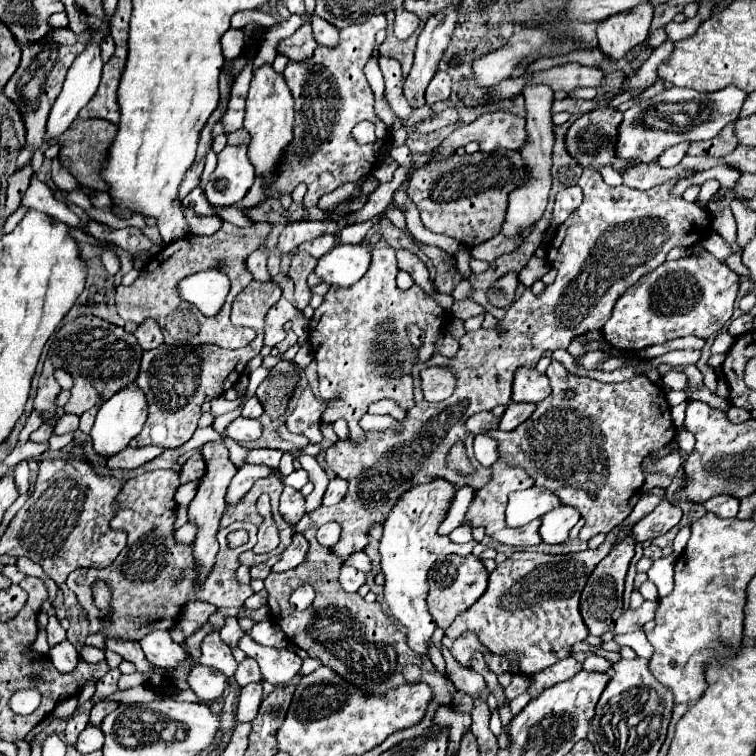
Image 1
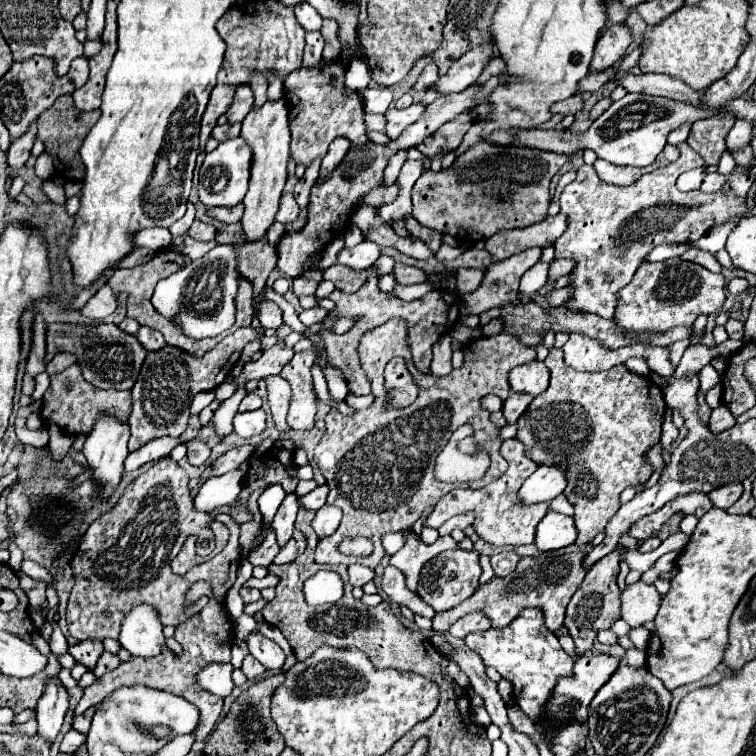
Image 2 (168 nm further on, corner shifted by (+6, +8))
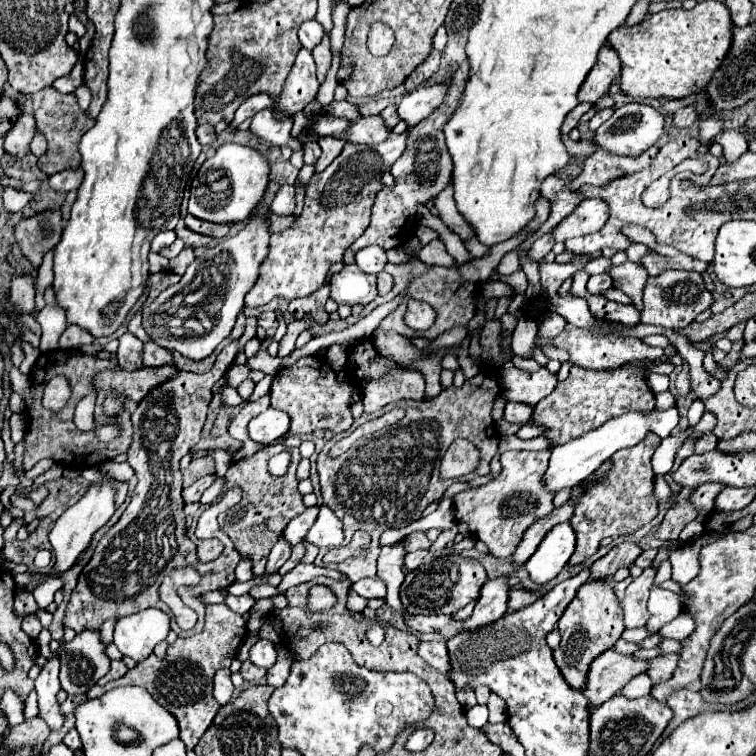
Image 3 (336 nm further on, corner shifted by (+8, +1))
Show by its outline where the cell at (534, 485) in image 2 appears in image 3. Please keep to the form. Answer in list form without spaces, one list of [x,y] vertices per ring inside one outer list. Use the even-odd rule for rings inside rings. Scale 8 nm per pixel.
[[[668,408],[668,410],[652,410],[650,414],[642,414],[642,412],[628,412],[628,414],[622,414],[618,418],[612,418],[610,422],[606,422],[604,426],[596,428],[596,430],[590,430],[586,434],[582,434],[580,438],[572,440],[572,442],[566,442],[562,446],[556,446],[552,448],[552,456],[550,456],[550,466],[542,478],[542,486],[556,494],[564,488],[572,488],[580,482],[584,482],[588,478],[588,474],[596,472],[598,466],[602,462],[606,462],[616,450],[620,448],[628,448],[628,446],[634,446],[636,442],[640,442],[650,430],[654,434],[658,434],[660,438],[666,438],[670,436],[670,432],[678,426],[678,408]]]

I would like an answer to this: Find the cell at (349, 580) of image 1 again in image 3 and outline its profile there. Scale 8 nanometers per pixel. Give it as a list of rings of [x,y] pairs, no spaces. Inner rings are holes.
[[[374,576],[374,578],[362,578],[352,584],[352,590],[360,594],[362,598],[384,598],[386,596],[386,584]]]

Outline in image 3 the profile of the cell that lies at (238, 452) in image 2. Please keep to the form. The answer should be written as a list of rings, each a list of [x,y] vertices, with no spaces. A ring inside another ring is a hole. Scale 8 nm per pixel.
[[[206,474],[206,476],[198,478],[192,486],[184,488],[184,492],[182,492],[184,502],[198,502],[198,500],[200,500],[200,496],[202,496],[202,492],[204,492],[206,488],[210,488],[214,480],[216,480],[216,476],[214,476],[214,474]]]

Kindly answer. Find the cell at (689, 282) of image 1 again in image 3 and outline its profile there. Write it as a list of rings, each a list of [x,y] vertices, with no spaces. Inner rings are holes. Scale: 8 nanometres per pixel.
[[[664,270],[658,276],[650,276],[644,286],[644,310],[640,312],[640,322],[678,330],[694,322],[694,318],[706,308],[710,308],[712,304],[714,304],[714,296],[704,286],[702,276],[698,272]]]

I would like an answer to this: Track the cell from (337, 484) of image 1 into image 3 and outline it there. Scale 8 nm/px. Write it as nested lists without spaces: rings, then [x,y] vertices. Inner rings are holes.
[[[316,504],[316,506],[310,506],[310,508],[306,508],[302,514],[298,514],[296,518],[292,518],[292,522],[288,522],[288,526],[286,526],[286,530],[284,530],[284,536],[286,536],[286,540],[288,540],[292,546],[304,540],[306,532],[310,530],[310,526],[312,526],[312,524],[316,522],[316,518],[318,518],[318,510],[320,510],[318,504]]]

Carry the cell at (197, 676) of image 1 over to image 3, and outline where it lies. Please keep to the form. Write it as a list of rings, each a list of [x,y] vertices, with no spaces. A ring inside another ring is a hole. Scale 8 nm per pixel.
[[[218,670],[214,676],[214,698],[220,704],[228,704],[232,698],[232,692],[234,692],[234,686],[230,680],[230,670]]]

